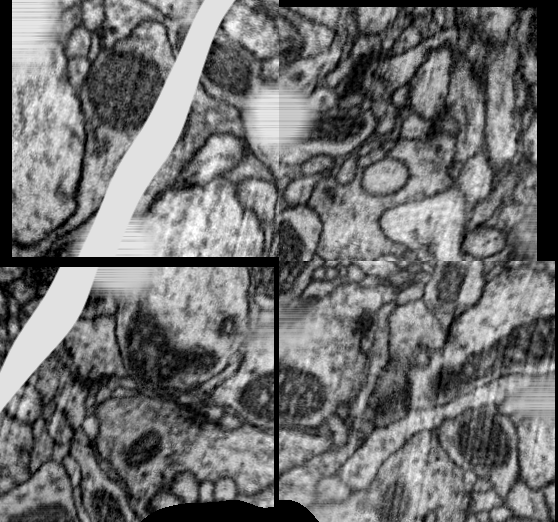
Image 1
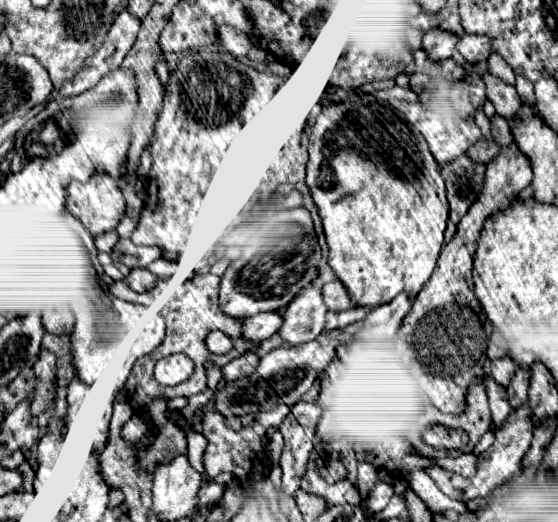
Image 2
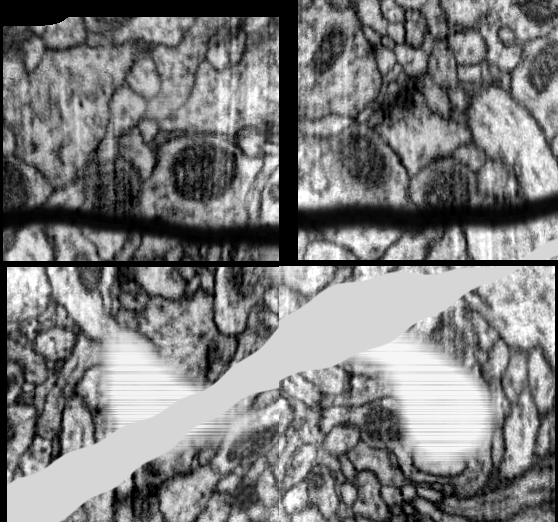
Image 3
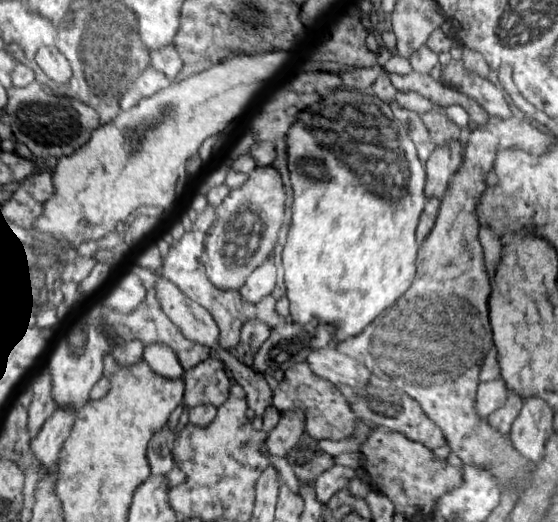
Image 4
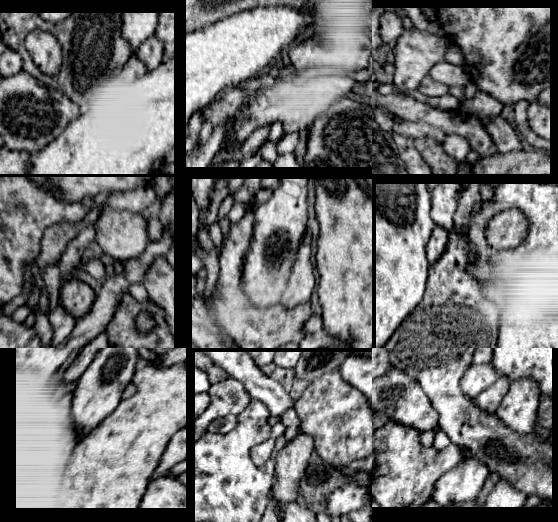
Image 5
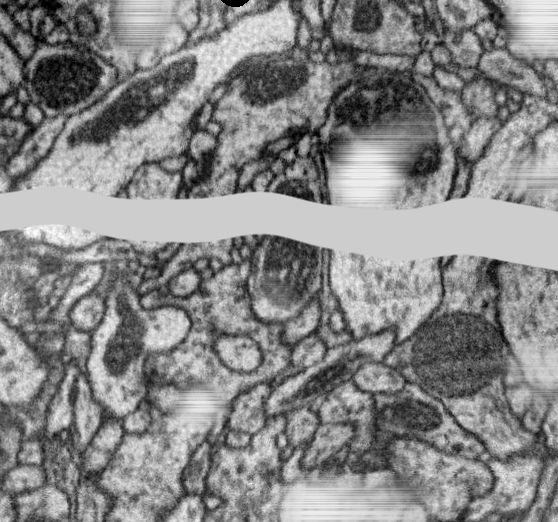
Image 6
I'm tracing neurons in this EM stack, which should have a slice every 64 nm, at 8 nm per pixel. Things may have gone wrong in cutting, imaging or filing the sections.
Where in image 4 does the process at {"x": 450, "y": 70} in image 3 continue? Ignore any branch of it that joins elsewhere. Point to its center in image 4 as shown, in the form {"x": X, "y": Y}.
{"x": 440, "y": 128}

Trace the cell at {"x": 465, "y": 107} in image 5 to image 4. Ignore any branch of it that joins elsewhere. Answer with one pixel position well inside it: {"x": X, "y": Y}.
{"x": 473, "y": 62}

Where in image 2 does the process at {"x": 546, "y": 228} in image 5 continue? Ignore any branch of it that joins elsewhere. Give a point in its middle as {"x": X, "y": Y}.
{"x": 557, "y": 179}

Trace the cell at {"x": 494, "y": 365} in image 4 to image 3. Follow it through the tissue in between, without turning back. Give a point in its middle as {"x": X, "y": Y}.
{"x": 486, "y": 336}

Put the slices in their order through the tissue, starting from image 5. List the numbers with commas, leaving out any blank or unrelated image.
5, 4, 6, 2, 1, 3

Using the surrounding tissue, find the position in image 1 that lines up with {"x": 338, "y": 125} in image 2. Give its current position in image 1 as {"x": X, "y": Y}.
{"x": 185, "y": 370}

